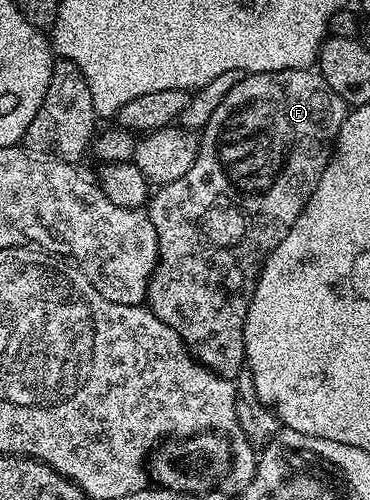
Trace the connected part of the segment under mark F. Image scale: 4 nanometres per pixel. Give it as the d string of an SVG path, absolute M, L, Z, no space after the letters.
M297 68L283 72L252 72L243 75L242 80L236 82L232 90L228 90L224 102L216 106L212 118L208 118L206 127L201 129L196 162L192 162L188 174L184 174L184 178L176 178L176 182L161 185L148 201L148 215L158 235L158 264L150 279L145 303L150 311L156 314L156 318L160 318L160 322L172 326L172 330L180 334L180 338L186 343L186 351L191 352L198 363L203 364L218 376L234 378L243 371L246 363L244 322L248 314L248 306L252 302L252 294L256 290L258 275L262 273L264 262L272 254L272 250L276 250L276 246L284 242L284 234L288 234L292 222L296 222L296 218L302 213L302 207L314 193L316 182L320 174L324 174L326 163L330 160L340 126L346 121L347 111L348 106L342 101L340 94L336 94L336 90L332 90L332 86L324 82L324 78L317 70Z

